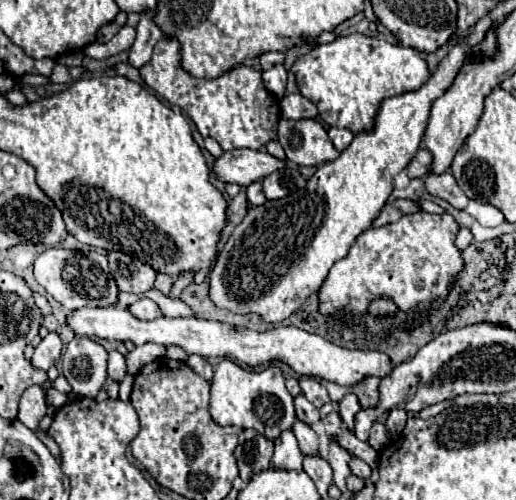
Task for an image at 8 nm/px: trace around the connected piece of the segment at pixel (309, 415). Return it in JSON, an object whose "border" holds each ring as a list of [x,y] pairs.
{"border":[[[303,394],[295,398],[295,412],[297,412],[297,418],[303,420],[305,424],[313,424],[319,420],[319,410]]]}

